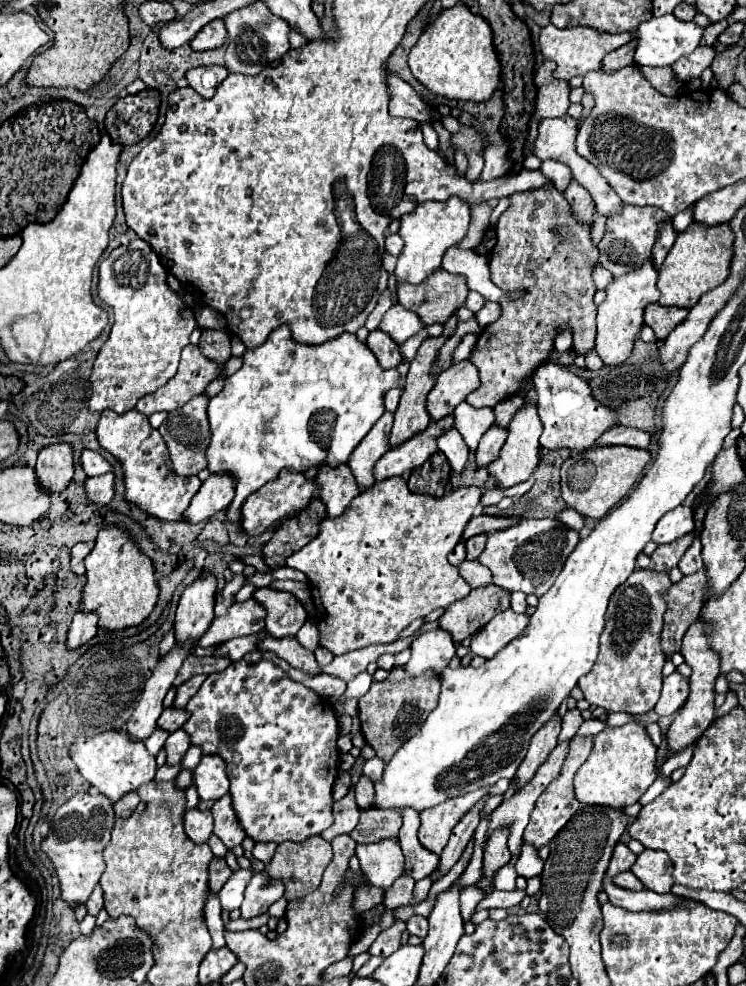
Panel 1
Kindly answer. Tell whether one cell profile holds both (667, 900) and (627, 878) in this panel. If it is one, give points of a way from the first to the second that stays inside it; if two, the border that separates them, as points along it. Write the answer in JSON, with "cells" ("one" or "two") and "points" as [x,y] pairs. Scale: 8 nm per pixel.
{"cells":"two","points":[[612,879],[612,881],[616,885],[618,885],[618,887],[623,887],[624,889],[639,892],[642,892],[646,889]]}

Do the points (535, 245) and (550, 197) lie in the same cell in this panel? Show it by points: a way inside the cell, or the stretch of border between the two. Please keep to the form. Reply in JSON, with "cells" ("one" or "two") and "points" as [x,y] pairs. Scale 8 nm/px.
{"cells":"one","points":[[544,222]]}

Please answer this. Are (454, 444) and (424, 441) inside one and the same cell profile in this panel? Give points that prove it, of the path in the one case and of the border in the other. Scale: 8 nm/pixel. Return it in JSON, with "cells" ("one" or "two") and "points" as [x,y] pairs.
{"cells":"two","points":[[438,450],[437,440],[442,435],[445,435],[447,432],[449,432],[450,429],[454,428]]}

